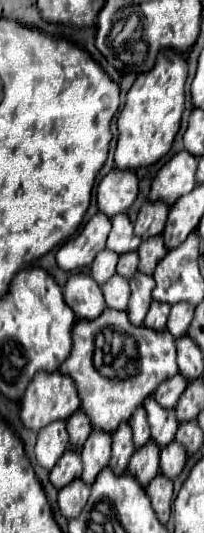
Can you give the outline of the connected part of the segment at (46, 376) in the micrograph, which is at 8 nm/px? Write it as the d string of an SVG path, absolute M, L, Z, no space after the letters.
M40 372L22 398L20 420L30 430L42 430L54 420L66 420L80 408L74 382L60 372Z

